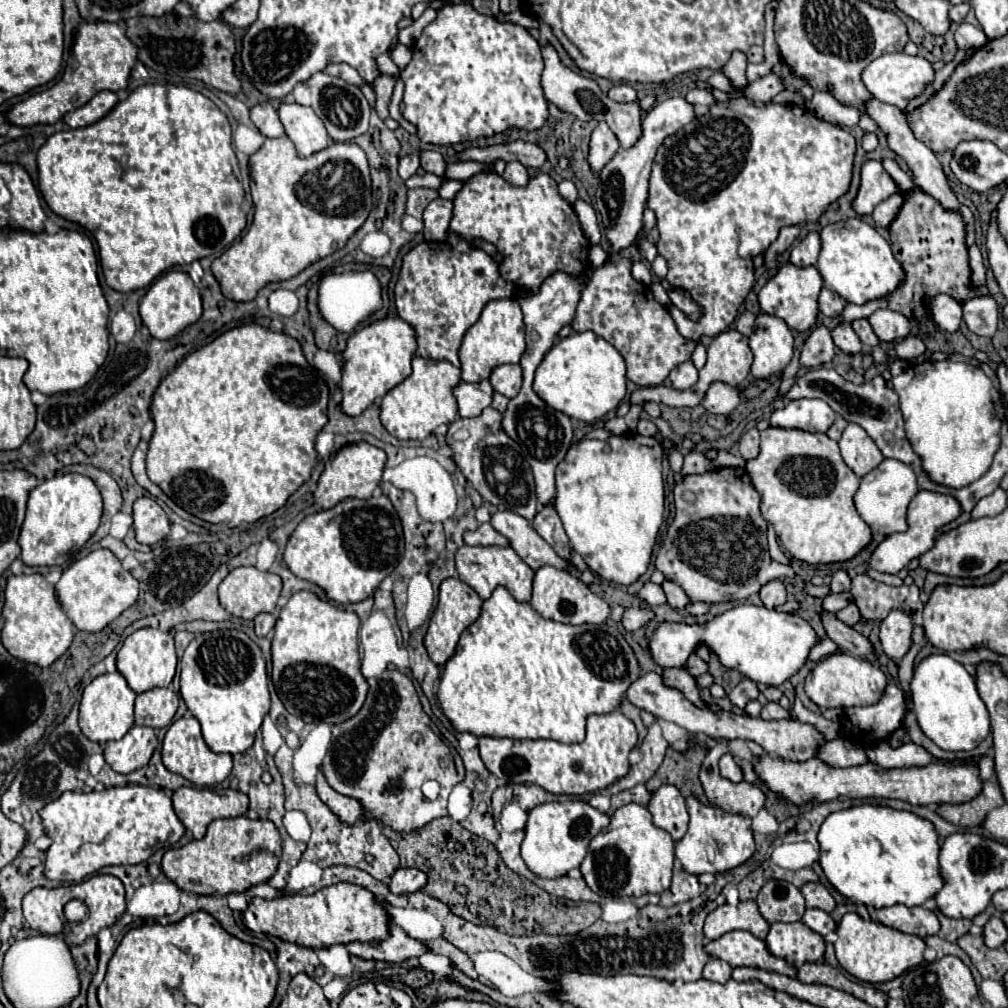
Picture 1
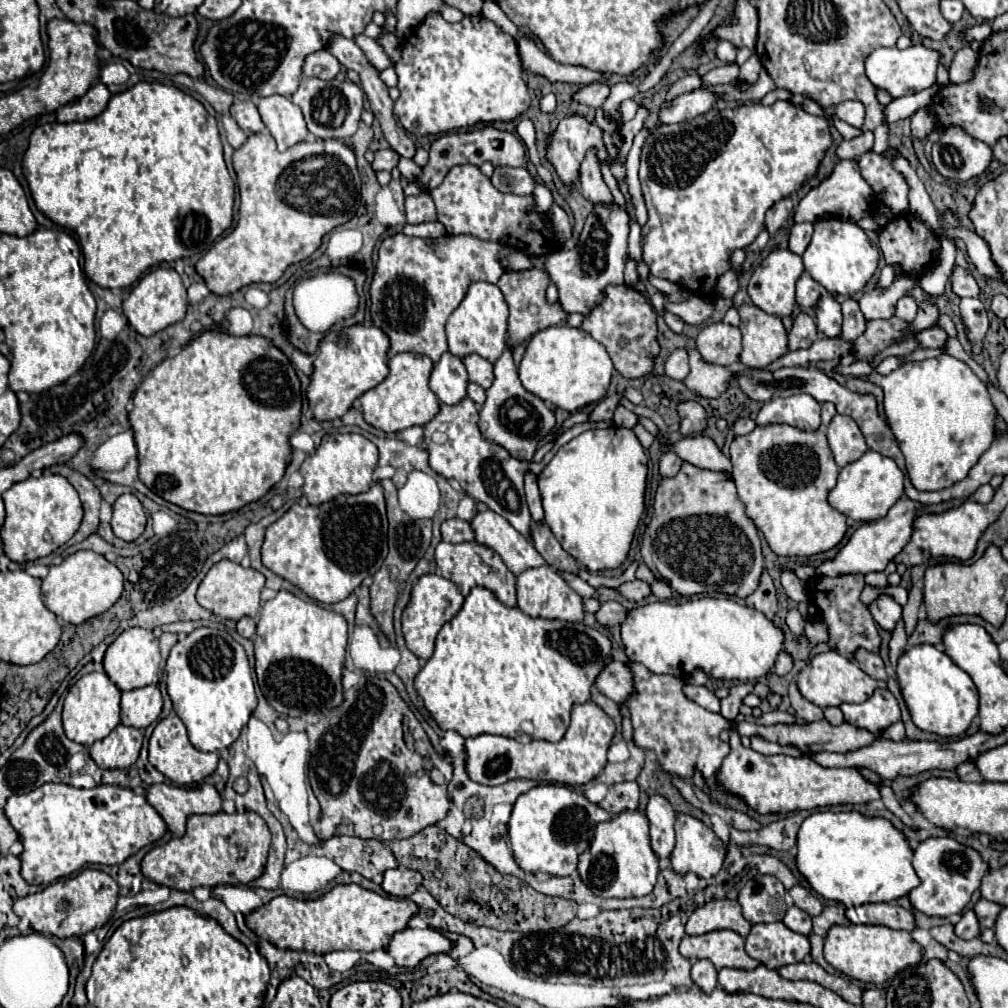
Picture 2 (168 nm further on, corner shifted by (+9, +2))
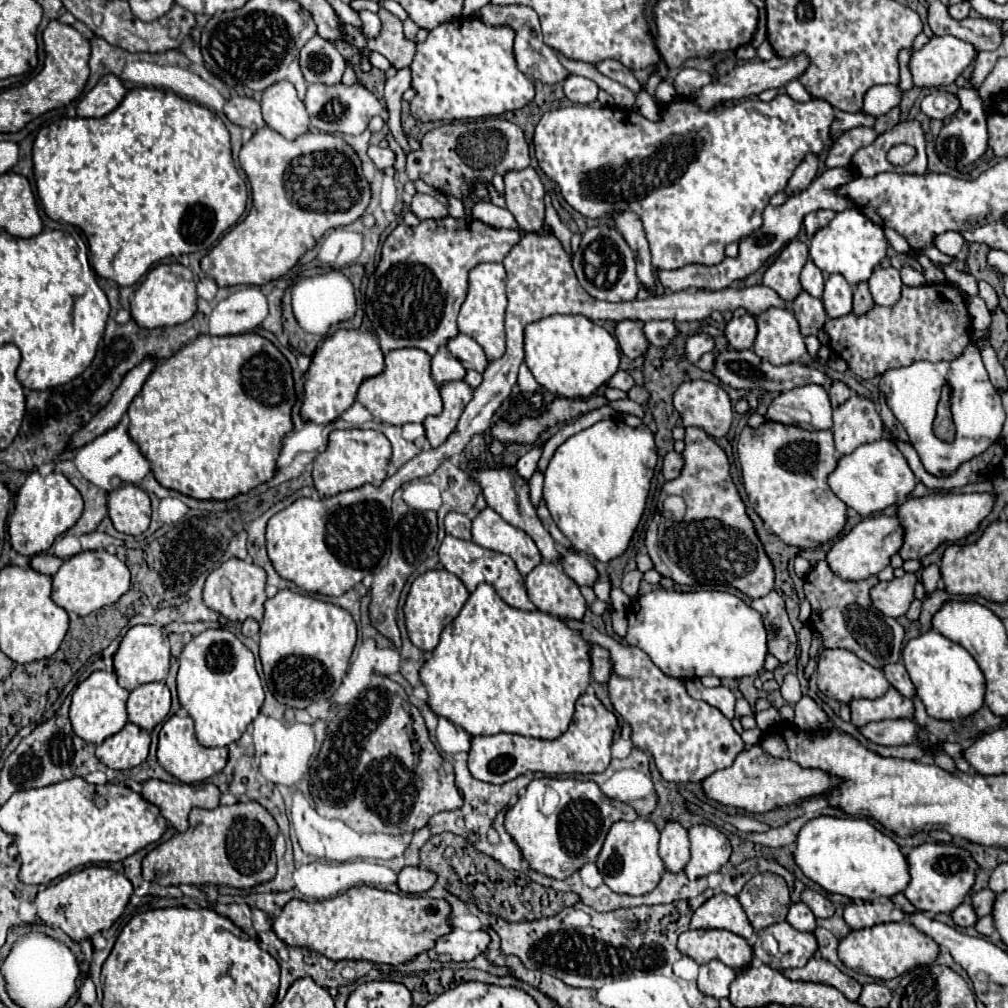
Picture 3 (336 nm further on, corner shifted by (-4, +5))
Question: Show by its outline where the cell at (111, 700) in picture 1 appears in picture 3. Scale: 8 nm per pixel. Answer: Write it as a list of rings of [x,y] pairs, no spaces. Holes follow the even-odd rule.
[[[107,671],[91,673],[83,683],[79,683],[71,699],[69,717],[71,717],[73,731],[83,741],[97,743],[97,745],[103,743],[107,737],[119,733],[127,723],[127,707],[125,707],[127,697],[129,697],[129,691],[119,685],[115,673],[107,673]]]

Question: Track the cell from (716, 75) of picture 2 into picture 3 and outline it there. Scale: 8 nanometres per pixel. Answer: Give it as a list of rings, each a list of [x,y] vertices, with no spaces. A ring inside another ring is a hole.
[[[681,69],[681,73],[675,79],[675,91],[681,93],[683,97],[689,97],[691,93],[695,93],[697,89],[713,83],[713,75],[705,73],[705,71],[697,71],[697,69]]]

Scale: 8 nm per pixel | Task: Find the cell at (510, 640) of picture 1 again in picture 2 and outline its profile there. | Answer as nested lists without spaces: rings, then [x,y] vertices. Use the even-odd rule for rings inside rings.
[[[474,586],[460,612],[438,632],[434,654],[416,674],[414,688],[442,730],[454,730],[464,738],[480,734],[518,738],[526,732],[534,740],[558,742],[570,724],[572,704],[590,700],[590,688],[608,662],[610,640],[598,630],[584,624],[532,618],[520,608],[504,606],[490,590]]]

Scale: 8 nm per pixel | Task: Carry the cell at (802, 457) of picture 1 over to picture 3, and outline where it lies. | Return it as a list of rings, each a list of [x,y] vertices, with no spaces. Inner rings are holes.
[[[765,421],[757,429],[745,427],[741,431],[737,451],[749,503],[783,543],[809,549],[827,543],[843,531],[847,505],[827,485],[827,477],[839,463],[835,439],[829,429],[805,431],[797,425]]]

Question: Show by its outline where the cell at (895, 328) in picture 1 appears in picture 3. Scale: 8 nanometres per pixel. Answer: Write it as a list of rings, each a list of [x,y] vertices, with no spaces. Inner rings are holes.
[[[877,267],[873,271],[873,277],[867,283],[869,283],[869,289],[871,289],[873,301],[877,305],[891,307],[891,305],[895,305],[901,299],[903,283],[901,283],[899,271],[893,269],[893,267],[889,267],[889,269]]]

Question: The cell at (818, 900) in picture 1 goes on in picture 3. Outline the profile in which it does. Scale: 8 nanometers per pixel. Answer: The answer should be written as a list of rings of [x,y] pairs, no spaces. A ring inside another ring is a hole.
[[[805,889],[801,893],[801,901],[805,905],[809,905],[809,909],[815,913],[815,917],[831,917],[835,913],[835,905],[819,891],[813,889]]]

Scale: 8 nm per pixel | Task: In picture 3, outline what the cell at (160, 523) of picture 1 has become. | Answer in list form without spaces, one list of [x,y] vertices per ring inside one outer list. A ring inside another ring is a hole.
[[[125,485],[107,495],[109,519],[119,533],[141,535],[151,523],[151,501],[147,491],[135,485]]]

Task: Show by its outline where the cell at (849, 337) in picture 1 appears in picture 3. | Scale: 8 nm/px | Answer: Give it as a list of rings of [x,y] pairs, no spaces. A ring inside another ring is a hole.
[[[827,275],[825,279],[825,293],[823,293],[823,305],[831,319],[849,315],[853,311],[851,307],[851,287],[841,275]]]

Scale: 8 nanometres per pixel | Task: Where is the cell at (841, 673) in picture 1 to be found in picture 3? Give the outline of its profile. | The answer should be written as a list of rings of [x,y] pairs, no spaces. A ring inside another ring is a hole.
[[[823,649],[817,657],[817,685],[819,691],[835,701],[849,703],[853,699],[877,699],[889,689],[889,681],[885,679],[881,669],[871,667],[863,659],[859,659],[855,653],[847,649]]]

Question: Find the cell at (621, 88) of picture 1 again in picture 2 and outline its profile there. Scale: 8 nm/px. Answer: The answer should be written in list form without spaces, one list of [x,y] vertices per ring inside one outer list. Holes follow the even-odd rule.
[[[594,82],[594,84],[588,84],[584,88],[578,88],[574,92],[574,100],[580,102],[580,104],[586,104],[586,106],[602,106],[604,98],[610,94],[610,88],[606,84],[600,84],[600,82]]]

